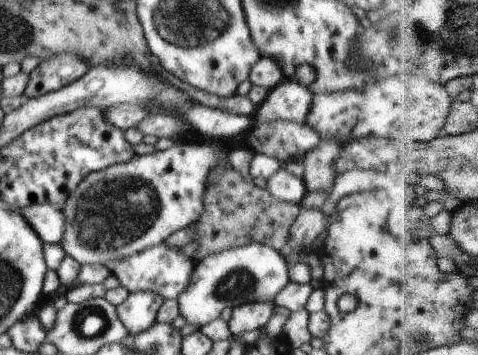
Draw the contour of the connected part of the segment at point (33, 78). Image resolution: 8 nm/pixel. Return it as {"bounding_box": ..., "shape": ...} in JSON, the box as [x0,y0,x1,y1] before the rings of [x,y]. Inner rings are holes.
{"bounding_box":[23,53,89,100],"shape":[[[79,53],[51,55],[31,71],[23,97],[29,100],[58,91],[78,81],[88,71],[87,67],[89,61],[85,61],[85,57]]]}

